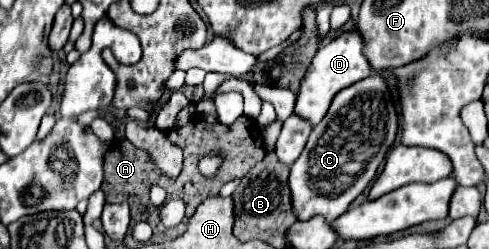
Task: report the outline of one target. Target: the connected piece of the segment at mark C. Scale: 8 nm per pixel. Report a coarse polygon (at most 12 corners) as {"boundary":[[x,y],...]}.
{"boundary":[[381,75],[339,91],[291,165],[297,221],[331,223],[395,141]]}

